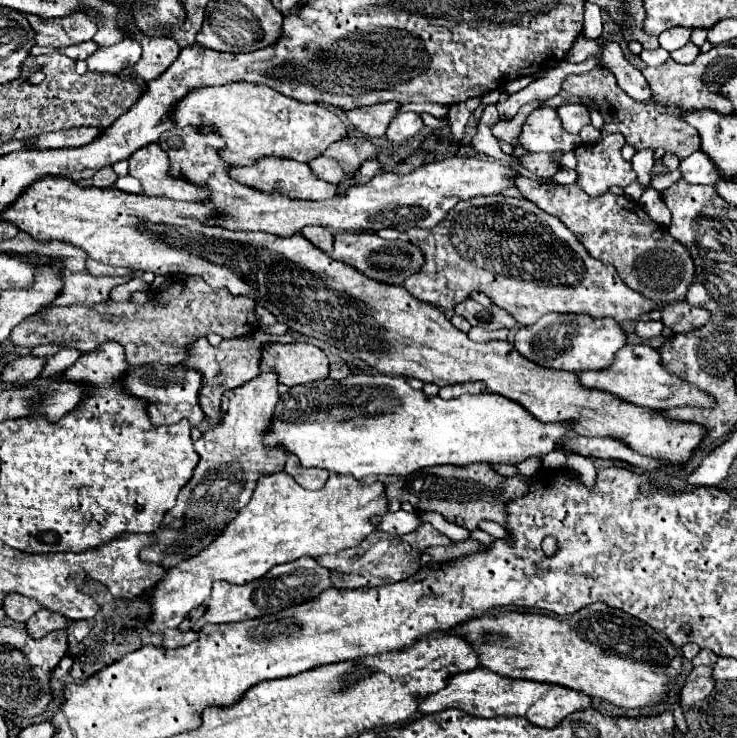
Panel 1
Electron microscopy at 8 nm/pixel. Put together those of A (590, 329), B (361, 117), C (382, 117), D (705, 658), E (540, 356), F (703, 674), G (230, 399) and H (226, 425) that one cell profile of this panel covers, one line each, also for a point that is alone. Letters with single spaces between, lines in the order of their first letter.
A E
B C
D
F
G H

